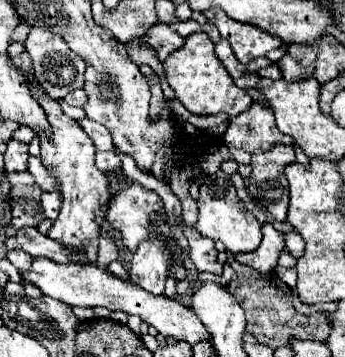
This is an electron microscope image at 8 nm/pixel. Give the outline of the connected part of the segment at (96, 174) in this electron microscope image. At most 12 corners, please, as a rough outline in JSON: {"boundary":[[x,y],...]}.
{"boundary":[[31,80],[51,124],[35,130],[61,180],[49,238],[97,260],[95,212],[111,198],[95,144]]}

